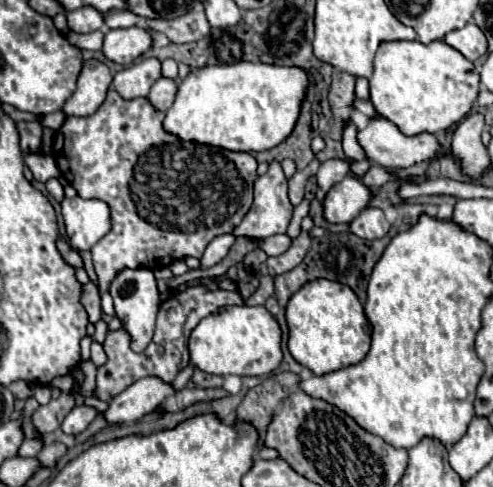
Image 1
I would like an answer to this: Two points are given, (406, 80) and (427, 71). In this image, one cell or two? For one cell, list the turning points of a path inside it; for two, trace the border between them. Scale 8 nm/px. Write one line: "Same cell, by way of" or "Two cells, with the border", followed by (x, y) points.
Same cell, by way of (417, 75)

